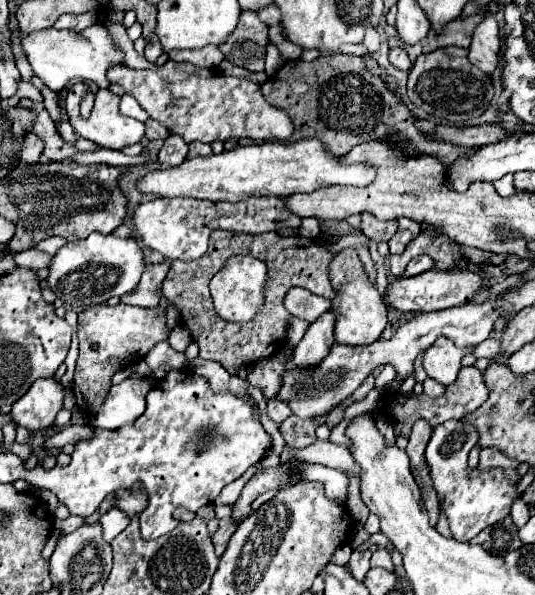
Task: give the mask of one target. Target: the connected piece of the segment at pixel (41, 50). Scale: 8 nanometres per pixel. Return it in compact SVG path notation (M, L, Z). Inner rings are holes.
M103 24L89 26L83 32L47 28L47 30L23 34L23 48L27 52L33 72L51 90L63 90L65 84L73 78L83 78L95 82L99 88L107 88L111 84L107 78L107 70L125 64L123 52L115 46L113 38L109 36L109 30Z

